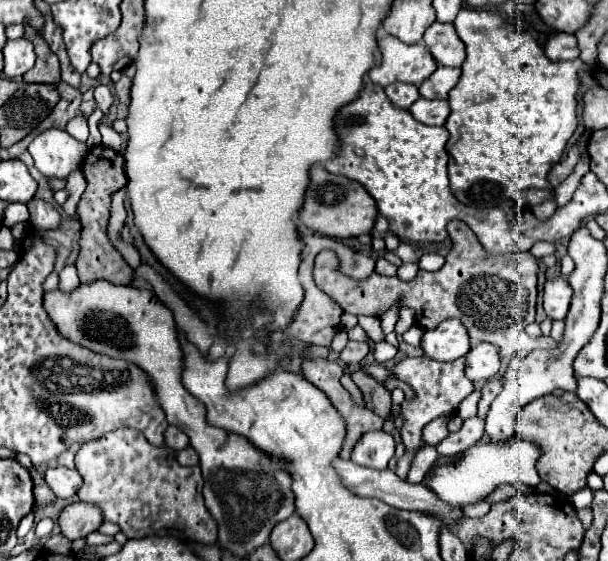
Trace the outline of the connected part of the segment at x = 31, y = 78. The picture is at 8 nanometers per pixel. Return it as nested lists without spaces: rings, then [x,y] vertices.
[[[25,25],[25,27],[27,27],[25,37],[35,43],[37,63],[35,63],[35,69],[31,69],[23,75],[23,81],[27,81],[27,83],[59,83],[61,67],[59,67],[57,55],[49,49],[49,45],[45,41],[41,41],[41,37],[37,35],[37,31],[33,27],[29,27],[29,25]]]

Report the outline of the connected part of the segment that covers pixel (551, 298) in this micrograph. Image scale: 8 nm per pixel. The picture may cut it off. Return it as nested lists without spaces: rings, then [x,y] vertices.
[[[555,277],[545,283],[545,295],[543,295],[543,307],[547,317],[551,319],[565,319],[571,303],[573,289],[569,287],[567,279]]]

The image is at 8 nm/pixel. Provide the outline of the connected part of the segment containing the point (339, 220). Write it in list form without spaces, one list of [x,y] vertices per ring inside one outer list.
[[[313,165],[309,169],[309,187],[305,191],[305,201],[297,217],[307,229],[319,235],[327,235],[335,239],[351,239],[371,233],[377,219],[377,207],[375,207],[375,199],[357,181],[345,179],[341,175],[333,175],[321,165]]]

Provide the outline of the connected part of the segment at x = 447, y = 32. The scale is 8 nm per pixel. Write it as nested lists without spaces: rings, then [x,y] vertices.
[[[435,21],[423,37],[429,53],[439,65],[447,67],[461,67],[465,61],[465,47],[459,39],[453,23],[439,23]]]

